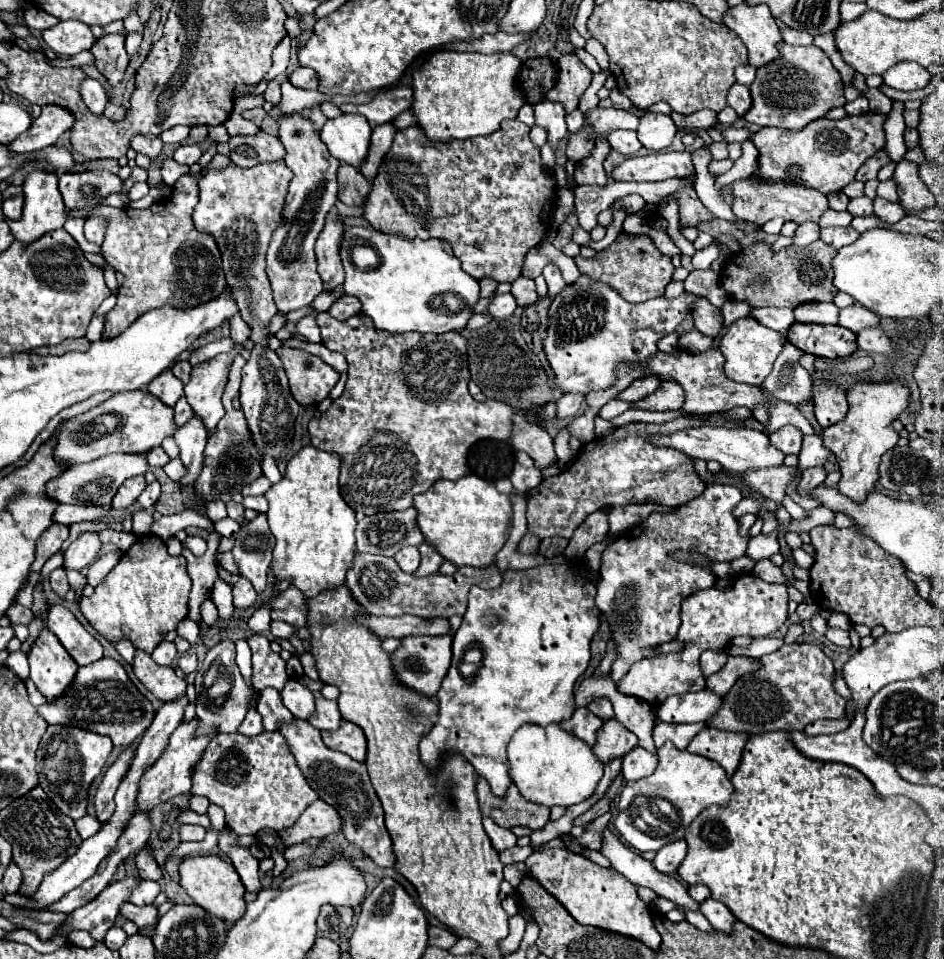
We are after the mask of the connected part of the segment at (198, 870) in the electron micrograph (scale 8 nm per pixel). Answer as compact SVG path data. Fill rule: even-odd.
M189 857L179 863L179 885L185 889L185 893L205 911L209 911L215 917L221 917L223 921L237 921L245 911L243 893L245 887L235 871L235 867L221 857Z

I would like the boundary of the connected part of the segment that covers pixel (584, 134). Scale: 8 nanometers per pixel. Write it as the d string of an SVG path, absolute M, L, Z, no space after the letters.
M595 107L585 115L585 121L587 123L579 131L569 133L565 155L571 161L581 161L581 159L589 157L591 151L595 149L597 141L601 137L607 139L611 131L617 129L636 130L640 118L631 111L615 109L615 107L605 109Z

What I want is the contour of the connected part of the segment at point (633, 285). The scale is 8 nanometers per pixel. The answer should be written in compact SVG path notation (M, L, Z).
M621 231L617 239L607 249L599 251L595 257L585 259L577 255L575 263L581 275L587 275L593 281L609 283L609 287L613 287L629 303L643 303L661 297L673 275L671 257L663 255L649 235L631 235L625 231Z

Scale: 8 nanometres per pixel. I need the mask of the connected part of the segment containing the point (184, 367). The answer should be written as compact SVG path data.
M179 361L179 363L175 363L175 365L173 365L171 373L173 373L177 379L181 379L183 383L187 383L187 381L189 381L189 377L191 377L191 365L189 365L187 361Z

